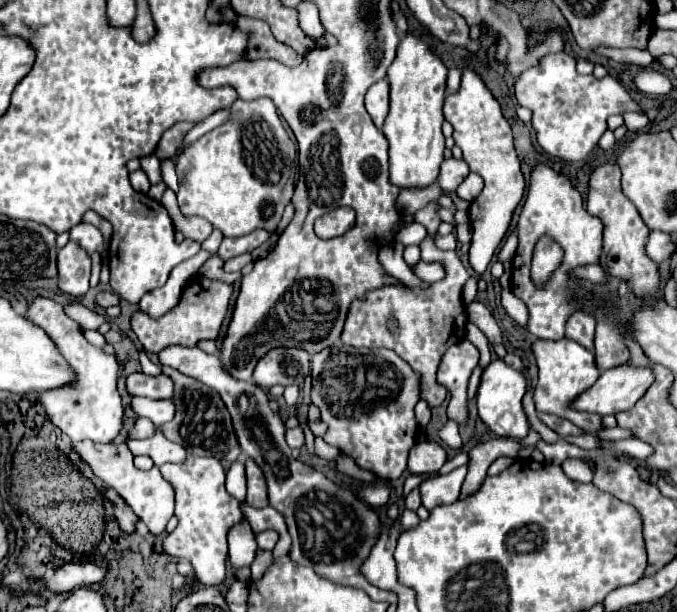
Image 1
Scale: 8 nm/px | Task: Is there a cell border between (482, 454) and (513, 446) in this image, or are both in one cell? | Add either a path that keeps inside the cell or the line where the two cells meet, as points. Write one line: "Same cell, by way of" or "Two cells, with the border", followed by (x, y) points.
Same cell, by way of (497, 445)

